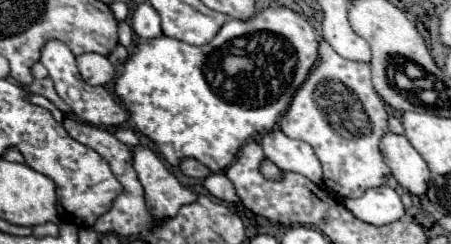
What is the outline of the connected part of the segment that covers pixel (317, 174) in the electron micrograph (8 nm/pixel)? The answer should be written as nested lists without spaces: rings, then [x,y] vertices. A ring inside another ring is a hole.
[[[276,127],[262,137],[262,147],[264,155],[280,169],[300,173],[316,185],[322,183],[322,165],[306,141],[296,141]]]

